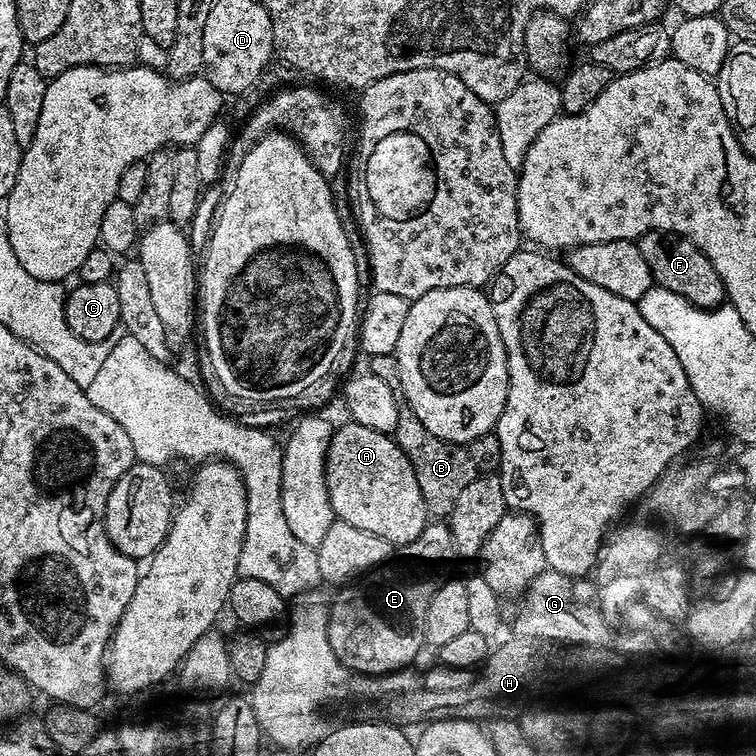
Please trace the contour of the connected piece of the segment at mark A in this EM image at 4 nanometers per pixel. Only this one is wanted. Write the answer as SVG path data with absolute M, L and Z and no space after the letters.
M345 422L332 434L326 458L326 482L328 483L328 501L332 507L332 515L342 522L350 522L350 526L358 526L358 530L370 530L370 534L378 534L378 538L386 538L393 546L403 546L414 542L418 534L430 523L426 506L422 502L422 490L418 490L418 478L414 478L414 466L410 466L410 458L402 454L395 439L389 433L370 430L370 426L362 426Z

